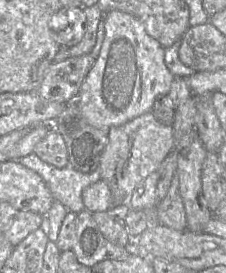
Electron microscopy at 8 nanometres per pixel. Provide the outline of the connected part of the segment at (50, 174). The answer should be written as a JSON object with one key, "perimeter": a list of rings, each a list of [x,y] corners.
{"perimeter":[[[34,152],[16,160],[39,174],[54,200],[76,214],[85,209],[82,200],[83,190],[101,179],[99,167],[92,173],[79,172],[70,165],[58,168],[41,160]]]}

